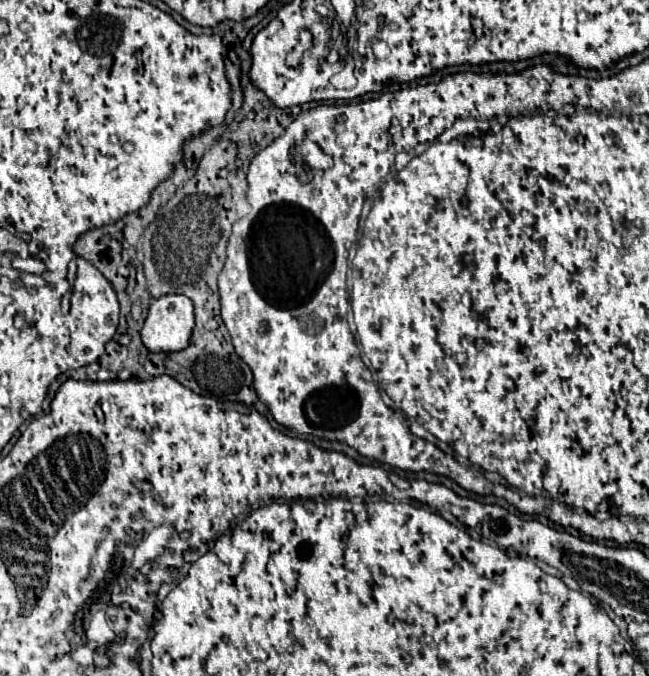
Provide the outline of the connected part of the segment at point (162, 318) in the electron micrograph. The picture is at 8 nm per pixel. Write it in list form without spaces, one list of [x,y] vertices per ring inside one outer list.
[[[180,293],[162,295],[152,301],[142,327],[144,345],[158,353],[180,351],[190,341],[194,327],[194,303]]]

